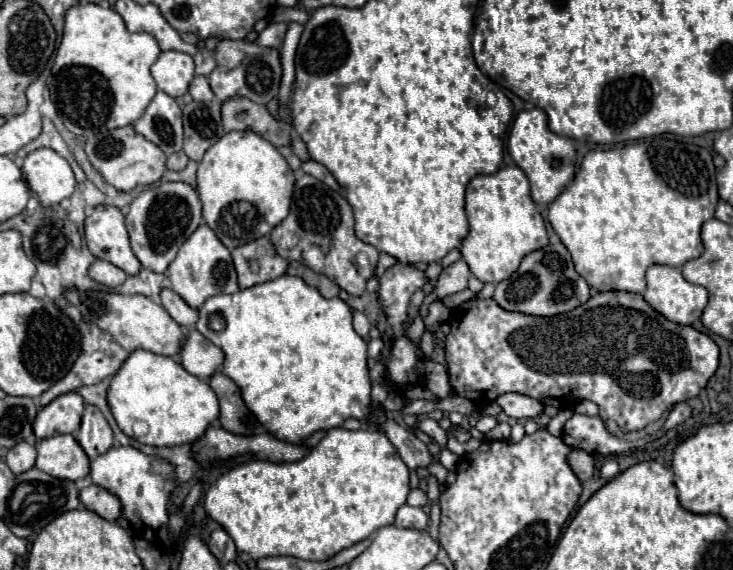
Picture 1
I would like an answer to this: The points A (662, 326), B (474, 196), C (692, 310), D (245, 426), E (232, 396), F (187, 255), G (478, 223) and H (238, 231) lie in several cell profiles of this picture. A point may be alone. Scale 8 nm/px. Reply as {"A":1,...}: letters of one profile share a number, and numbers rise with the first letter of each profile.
{"A":1,"B":2,"C":3,"D":4,"E":4,"F":5,"G":2,"H":6}

